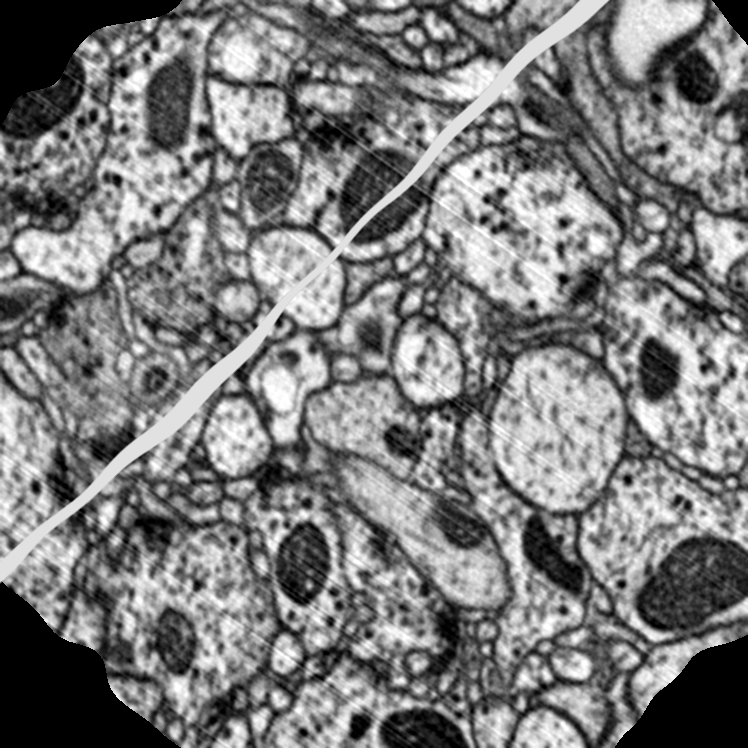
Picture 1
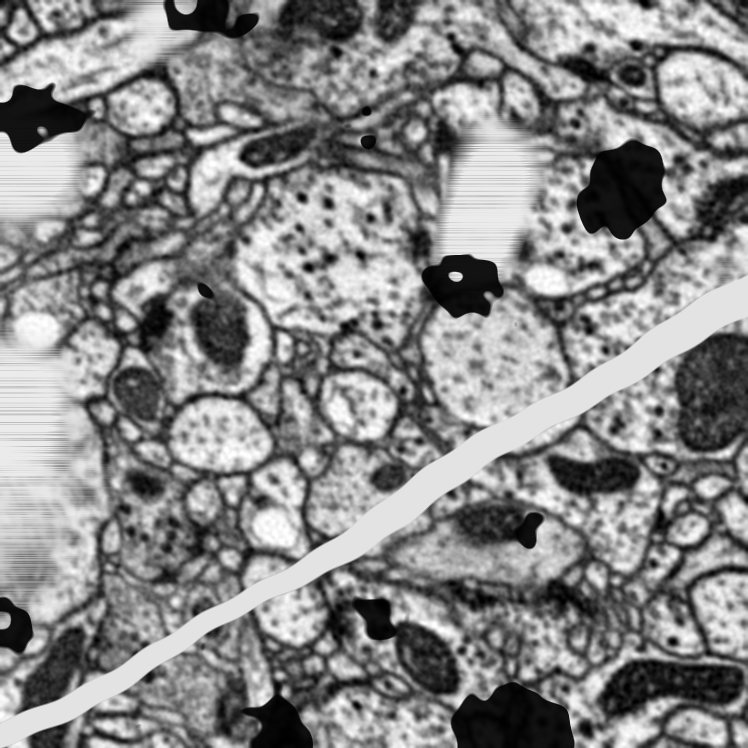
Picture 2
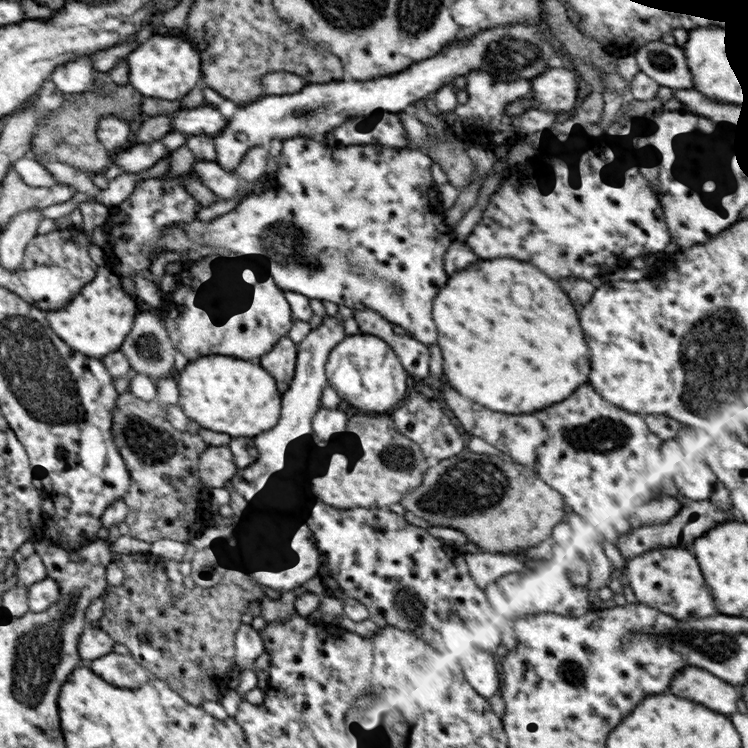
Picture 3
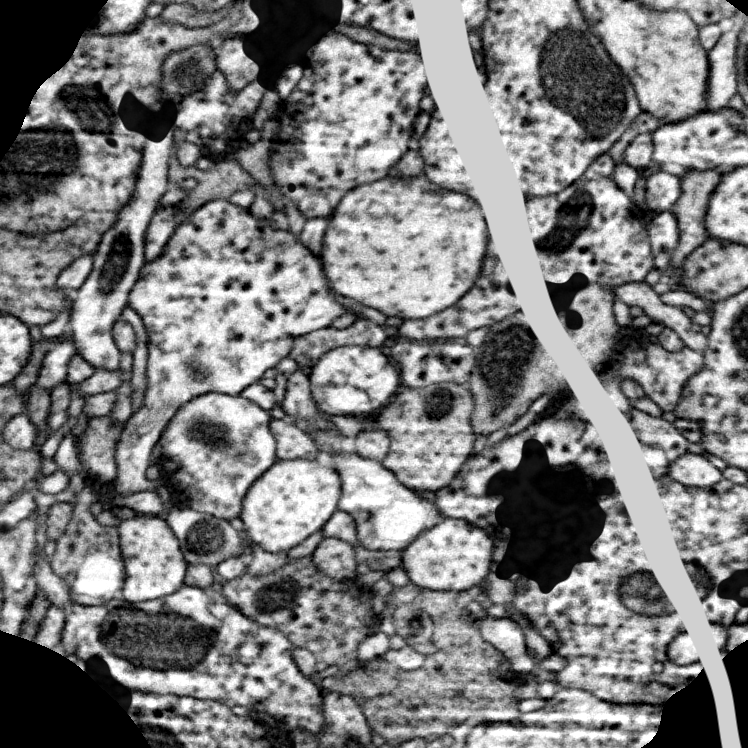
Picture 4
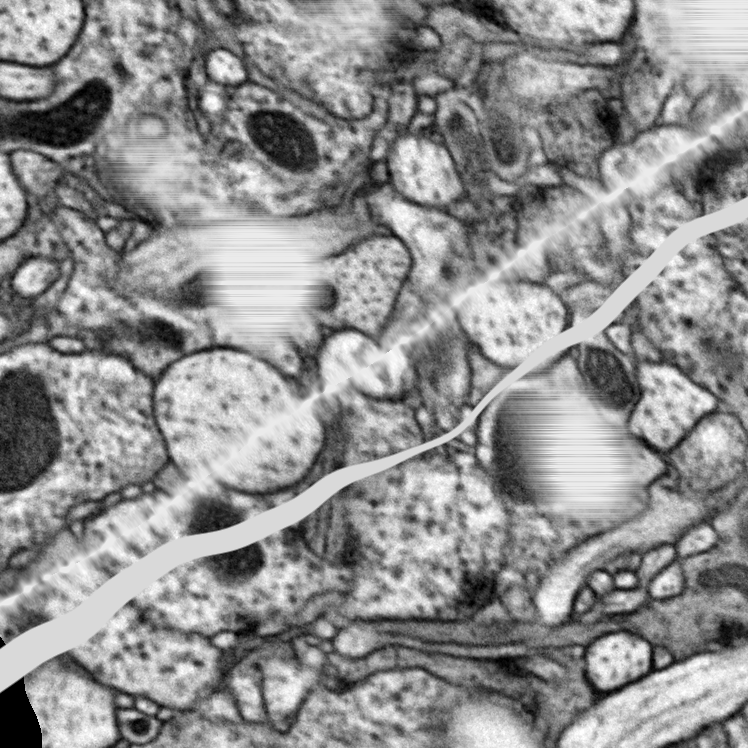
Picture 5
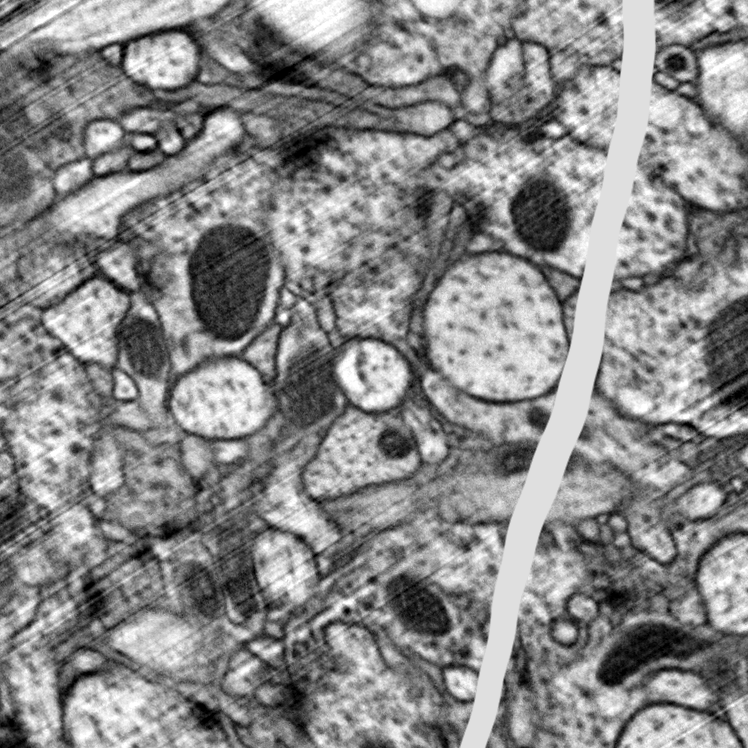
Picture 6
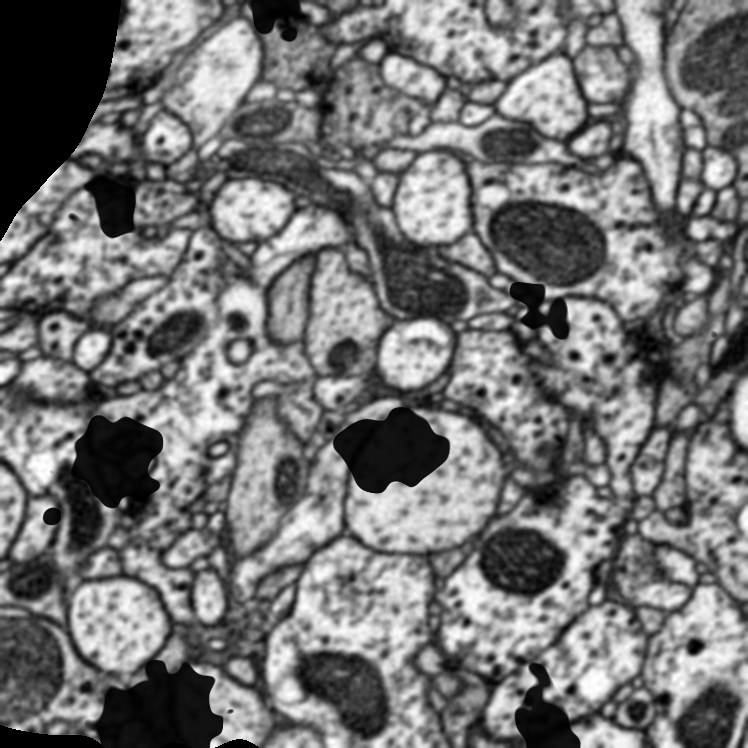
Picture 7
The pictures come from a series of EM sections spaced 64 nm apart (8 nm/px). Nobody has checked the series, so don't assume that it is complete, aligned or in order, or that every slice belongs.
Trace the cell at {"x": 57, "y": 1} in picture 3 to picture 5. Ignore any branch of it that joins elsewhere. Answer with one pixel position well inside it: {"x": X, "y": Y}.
{"x": 738, "y": 738}

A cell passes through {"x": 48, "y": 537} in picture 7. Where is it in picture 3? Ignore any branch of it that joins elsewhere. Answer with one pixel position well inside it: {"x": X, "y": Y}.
{"x": 698, "y": 686}

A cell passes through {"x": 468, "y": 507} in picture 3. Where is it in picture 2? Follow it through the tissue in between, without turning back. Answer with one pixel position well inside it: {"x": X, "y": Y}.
{"x": 501, "y": 542}

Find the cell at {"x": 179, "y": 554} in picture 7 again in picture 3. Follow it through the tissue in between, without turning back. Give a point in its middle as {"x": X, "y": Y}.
{"x": 605, "y": 461}

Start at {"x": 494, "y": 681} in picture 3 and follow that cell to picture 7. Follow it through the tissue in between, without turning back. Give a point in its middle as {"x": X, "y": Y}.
{"x": 90, "y": 350}

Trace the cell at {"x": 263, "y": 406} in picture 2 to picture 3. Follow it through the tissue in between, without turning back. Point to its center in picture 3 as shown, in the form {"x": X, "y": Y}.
{"x": 281, "y": 361}

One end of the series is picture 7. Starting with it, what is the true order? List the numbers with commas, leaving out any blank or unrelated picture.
7, 6, 5, 1, 2, 4, 3

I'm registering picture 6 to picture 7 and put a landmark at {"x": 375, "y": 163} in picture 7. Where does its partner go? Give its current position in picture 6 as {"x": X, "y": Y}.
{"x": 202, "y": 468}

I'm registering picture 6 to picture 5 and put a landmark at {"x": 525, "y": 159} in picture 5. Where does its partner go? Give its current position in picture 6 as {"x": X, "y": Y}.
{"x": 181, "y": 566}

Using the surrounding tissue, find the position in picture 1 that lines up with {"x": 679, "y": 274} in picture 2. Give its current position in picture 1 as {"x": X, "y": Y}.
{"x": 744, "y": 511}

